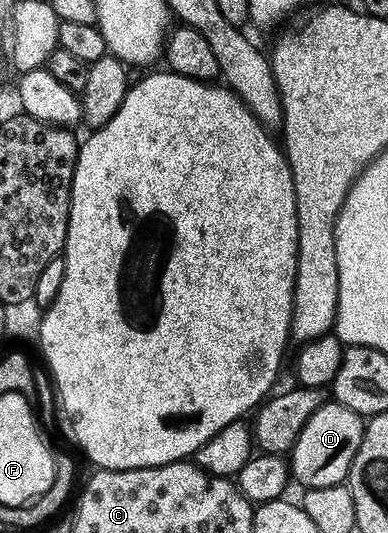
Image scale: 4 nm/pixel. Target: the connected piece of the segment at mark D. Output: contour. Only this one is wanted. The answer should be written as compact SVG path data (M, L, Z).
M332 400L318 408L313 416L303 424L303 430L295 440L287 461L291 478L305 490L315 488L331 488L340 486L349 477L349 466L355 460L355 452L359 452L366 419L351 412L351 408L343 408L343 404Z

